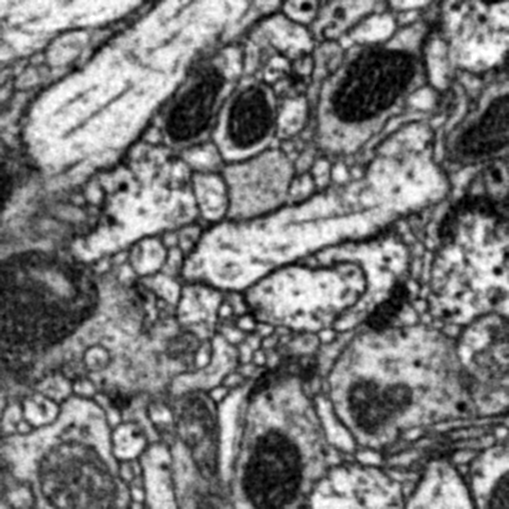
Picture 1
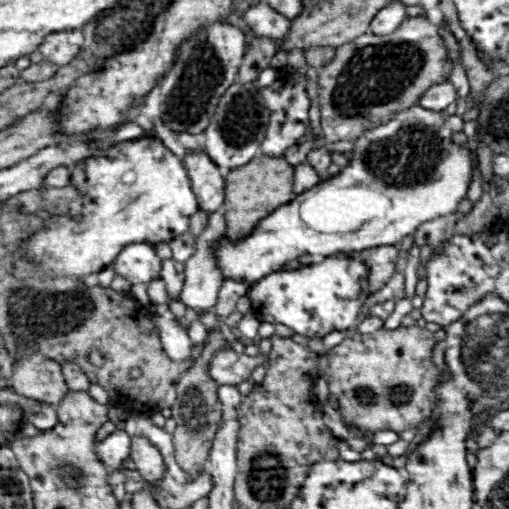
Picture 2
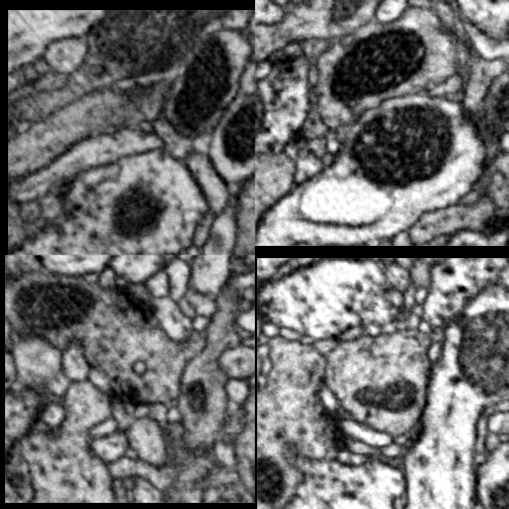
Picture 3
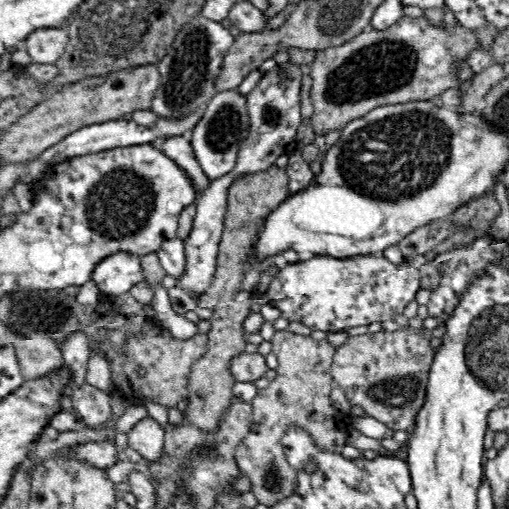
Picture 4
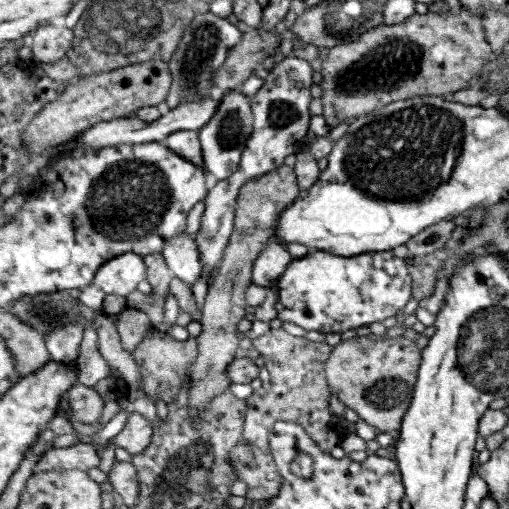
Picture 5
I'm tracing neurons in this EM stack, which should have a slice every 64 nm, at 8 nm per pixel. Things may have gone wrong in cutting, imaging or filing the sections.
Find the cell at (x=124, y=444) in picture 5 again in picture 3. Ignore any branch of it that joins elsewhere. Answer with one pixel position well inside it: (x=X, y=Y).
(x=147, y=438)

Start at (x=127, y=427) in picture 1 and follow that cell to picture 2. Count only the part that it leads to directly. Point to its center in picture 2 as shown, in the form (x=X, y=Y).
(x=114, y=452)

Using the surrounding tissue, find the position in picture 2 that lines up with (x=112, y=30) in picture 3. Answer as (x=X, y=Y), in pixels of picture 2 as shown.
(x=104, y=20)

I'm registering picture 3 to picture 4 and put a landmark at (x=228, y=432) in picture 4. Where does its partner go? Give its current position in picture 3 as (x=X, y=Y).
(x=225, y=428)

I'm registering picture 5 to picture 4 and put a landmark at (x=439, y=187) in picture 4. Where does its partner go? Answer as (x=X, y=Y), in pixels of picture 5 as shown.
(x=447, y=185)

